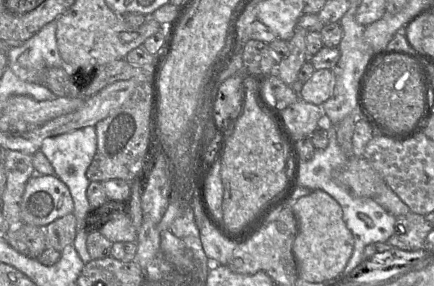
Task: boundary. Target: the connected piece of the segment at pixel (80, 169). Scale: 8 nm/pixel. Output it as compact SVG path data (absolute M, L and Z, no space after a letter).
M87 126L69 133L48 137L43 140L39 150L46 156L53 166L55 175L70 190L74 202L73 214L76 218L76 238L72 245L77 250L84 264L87 264L91 261L91 257L86 246L87 236L89 233L87 229L91 223L86 221L88 214L91 212L91 206L87 199L87 188L90 181L86 176L86 171L96 153L96 148L97 135L95 126Z

